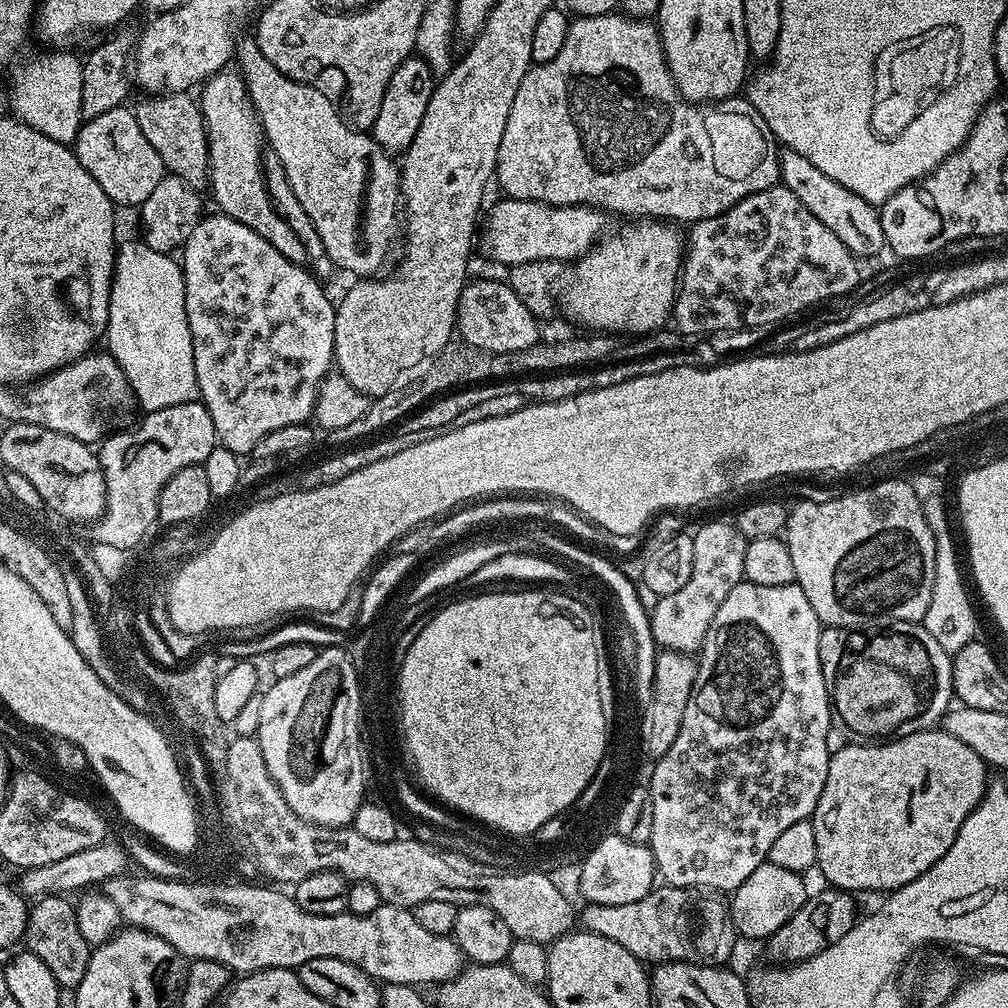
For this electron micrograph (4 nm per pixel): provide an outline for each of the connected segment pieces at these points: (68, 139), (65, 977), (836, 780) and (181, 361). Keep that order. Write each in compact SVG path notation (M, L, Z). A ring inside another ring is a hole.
M48 50L45 56L28 60L12 76L10 83L10 112L26 126L54 138L59 144L71 145L81 126L82 106L81 57L71 56L64 50Z
M64 896L39 897L28 909L28 929L24 931L24 940L27 951L46 962L61 989L75 990L88 969L90 945L79 933L75 907L66 901Z
M929 730L927 732L915 732L909 736L889 739L887 742L848 742L842 750L831 753L828 761L828 773L826 774L826 786L822 786L822 798L818 798L818 806L811 814L814 826L814 839L818 845L818 858L816 868L818 872L828 879L827 883L833 888L839 888L841 892L859 894L859 892L880 892L887 894L895 888L906 886L906 882L914 882L918 874L926 874L950 846L954 846L954 838L958 838L958 830L962 830L962 822L976 809L978 802L984 797L984 789L990 783L989 765L985 764L966 742L958 742L950 734L942 730Z
M143 239L128 240L119 245L116 250L116 271L112 273L112 289L110 290L110 306L108 307L108 326L106 329L107 351L116 359L118 366L126 374L132 387L132 394L137 405L144 407L145 413L162 410L166 406L178 406L199 397L198 378L194 374L194 342L190 334L190 322L186 318L186 298L184 297L184 270L179 263L172 261L173 257L167 252L159 252L146 244Z

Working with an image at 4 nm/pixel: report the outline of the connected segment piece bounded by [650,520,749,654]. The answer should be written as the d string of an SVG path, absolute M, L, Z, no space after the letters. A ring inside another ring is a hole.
M712 520L691 533L694 542L694 570L686 586L674 594L660 597L660 601L650 614L652 637L661 649L685 654L699 653L704 645L710 622L718 614L718 606L726 599L726 594L744 579L744 555L748 549L748 539L735 523Z

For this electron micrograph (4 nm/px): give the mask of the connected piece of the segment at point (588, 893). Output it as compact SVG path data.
M615 834L600 836L596 844L584 856L580 869L580 892L589 904L601 904L602 906L626 906L626 902L638 902L646 898L658 880L656 863L652 857L652 850L648 844L635 844L626 838Z

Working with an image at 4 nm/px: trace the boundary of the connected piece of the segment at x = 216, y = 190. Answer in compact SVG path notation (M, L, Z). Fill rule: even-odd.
M225 70L203 81L198 95L199 108L204 115L205 130L208 134L209 166L207 179L212 188L212 200L225 216L250 226L254 234L262 234L282 258L298 265L305 263L302 242L294 236L294 230L274 210L270 194L264 181L262 153L266 148L264 129L256 117L254 106L248 97L244 79L239 71Z

